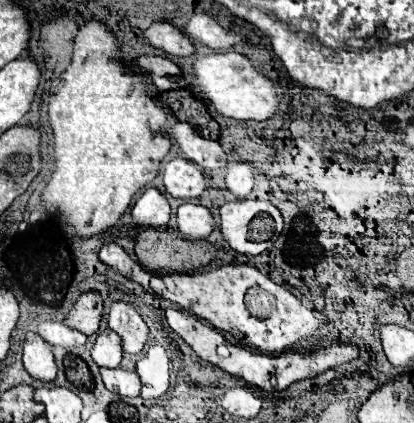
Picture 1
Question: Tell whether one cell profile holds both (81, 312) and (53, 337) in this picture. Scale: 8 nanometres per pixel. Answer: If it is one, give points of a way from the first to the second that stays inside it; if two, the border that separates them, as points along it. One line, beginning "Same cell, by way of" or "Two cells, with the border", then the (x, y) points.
Two cells, with the border (65, 324), (69, 328), (72, 328), (73, 330), (78, 330), (79, 332), (82, 332), (83, 334), (85, 334), (85, 336), (88, 337)

